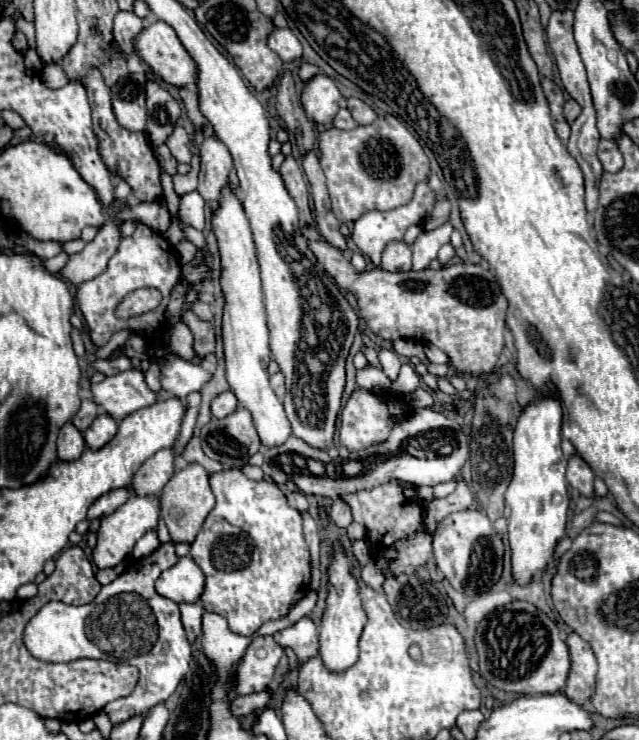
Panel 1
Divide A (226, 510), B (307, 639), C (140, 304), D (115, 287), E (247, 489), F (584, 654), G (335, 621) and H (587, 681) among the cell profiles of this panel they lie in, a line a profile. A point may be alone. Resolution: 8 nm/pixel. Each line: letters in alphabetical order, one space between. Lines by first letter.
A E
B
C
D
F H
G

